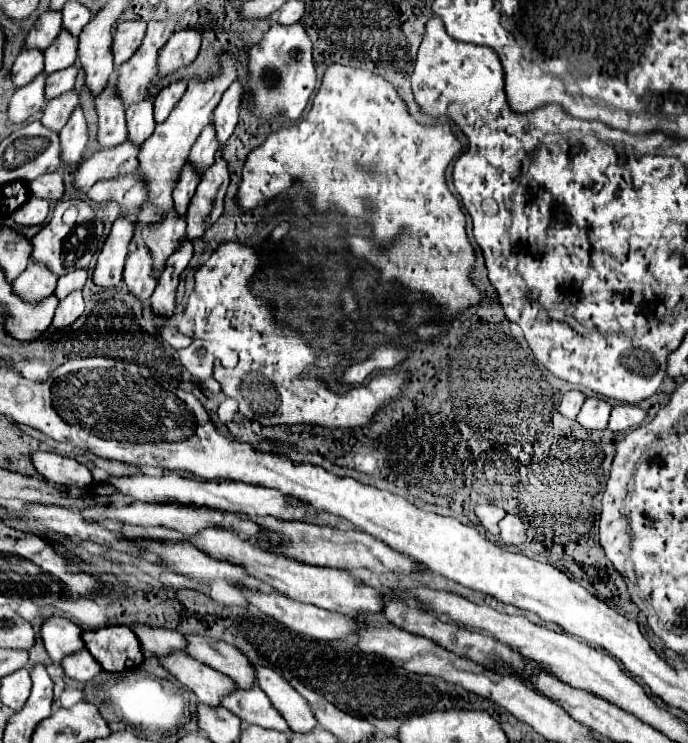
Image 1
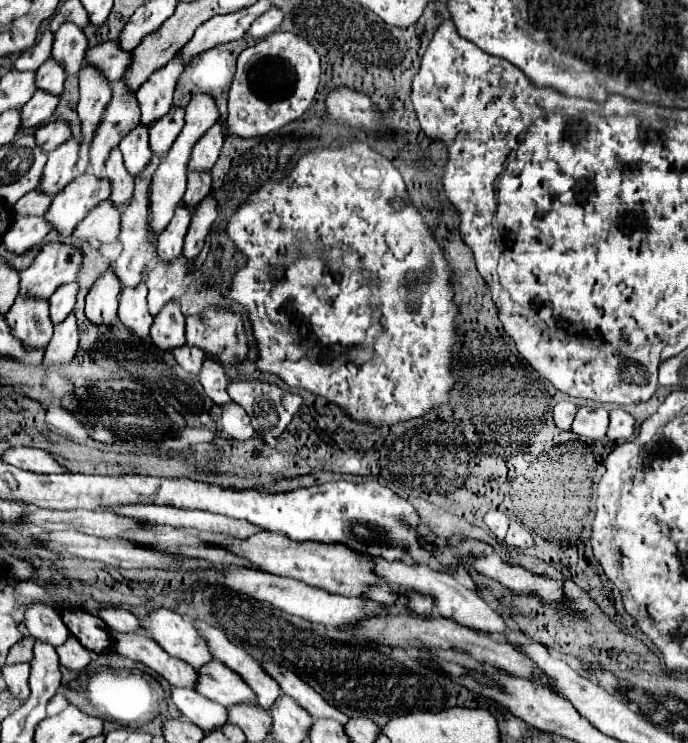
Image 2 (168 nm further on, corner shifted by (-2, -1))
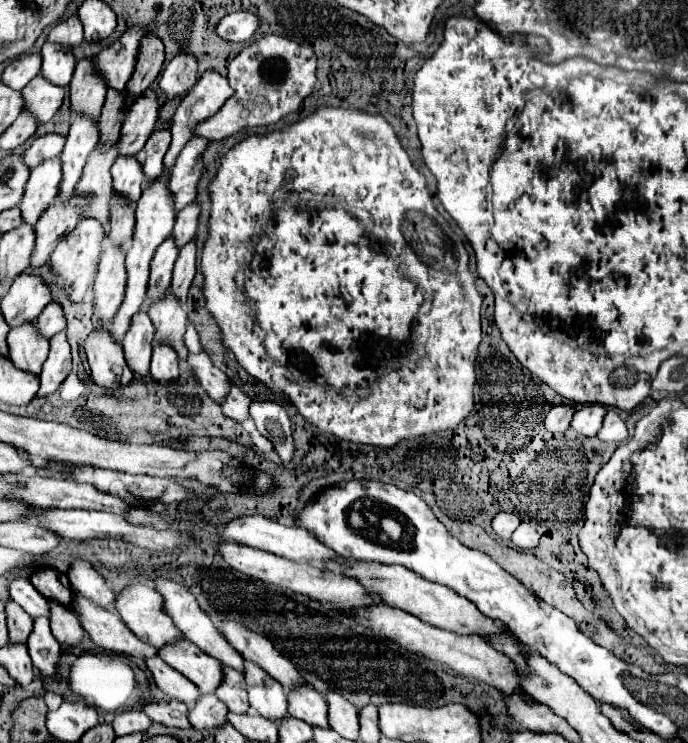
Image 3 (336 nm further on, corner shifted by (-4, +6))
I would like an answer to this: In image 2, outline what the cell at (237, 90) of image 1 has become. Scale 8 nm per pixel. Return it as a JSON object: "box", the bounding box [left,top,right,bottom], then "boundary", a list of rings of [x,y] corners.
{"box":[187,125,223,173],"boundary":[[[215,125],[199,139],[199,143],[195,143],[191,151],[191,159],[187,163],[187,171],[189,173],[191,171],[201,171],[201,173],[209,171],[215,165],[221,153],[221,147],[223,147],[223,129],[221,125]]]}

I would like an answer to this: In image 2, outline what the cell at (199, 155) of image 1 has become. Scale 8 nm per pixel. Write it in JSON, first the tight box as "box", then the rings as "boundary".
{"box":[183,173,211,213],"boundary":[[[191,173],[187,175],[187,191],[183,195],[183,205],[189,209],[189,213],[195,213],[195,207],[209,195],[211,191],[211,175],[199,175]]]}

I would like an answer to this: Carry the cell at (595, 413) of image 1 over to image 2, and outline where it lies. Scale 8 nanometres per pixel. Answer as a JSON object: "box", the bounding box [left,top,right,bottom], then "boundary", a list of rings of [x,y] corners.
{"box":[571,407,609,439],"boundary":[[[581,407],[575,415],[571,431],[583,439],[603,439],[607,433],[609,413],[603,407]]]}

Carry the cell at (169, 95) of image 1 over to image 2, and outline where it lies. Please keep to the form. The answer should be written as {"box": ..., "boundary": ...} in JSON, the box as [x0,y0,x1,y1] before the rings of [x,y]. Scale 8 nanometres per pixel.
{"box":[149,107,185,157],"boundary":[[[173,107],[163,119],[159,119],[159,123],[155,123],[155,127],[149,129],[149,149],[153,155],[163,157],[173,141],[177,139],[179,131],[183,129],[185,119],[183,119],[183,109]]]}

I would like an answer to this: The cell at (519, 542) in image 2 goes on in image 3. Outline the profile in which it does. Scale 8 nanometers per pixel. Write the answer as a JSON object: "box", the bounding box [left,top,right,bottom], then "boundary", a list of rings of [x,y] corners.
{"box":[511,522,539,548],"boundary":[[[521,522],[517,526],[517,530],[513,532],[511,536],[511,542],[517,546],[517,548],[535,548],[537,546],[537,540],[539,540],[539,534],[533,526]]]}

